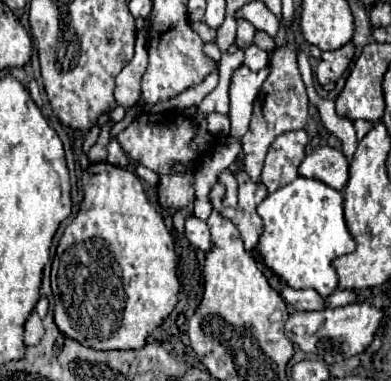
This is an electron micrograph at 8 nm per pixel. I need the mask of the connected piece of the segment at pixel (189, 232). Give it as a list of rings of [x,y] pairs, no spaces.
[[[188,217],[186,219],[186,239],[196,245],[198,249],[202,249],[204,253],[208,253],[214,243],[212,243],[212,237],[210,237],[210,231],[208,231],[208,225],[196,217]]]

